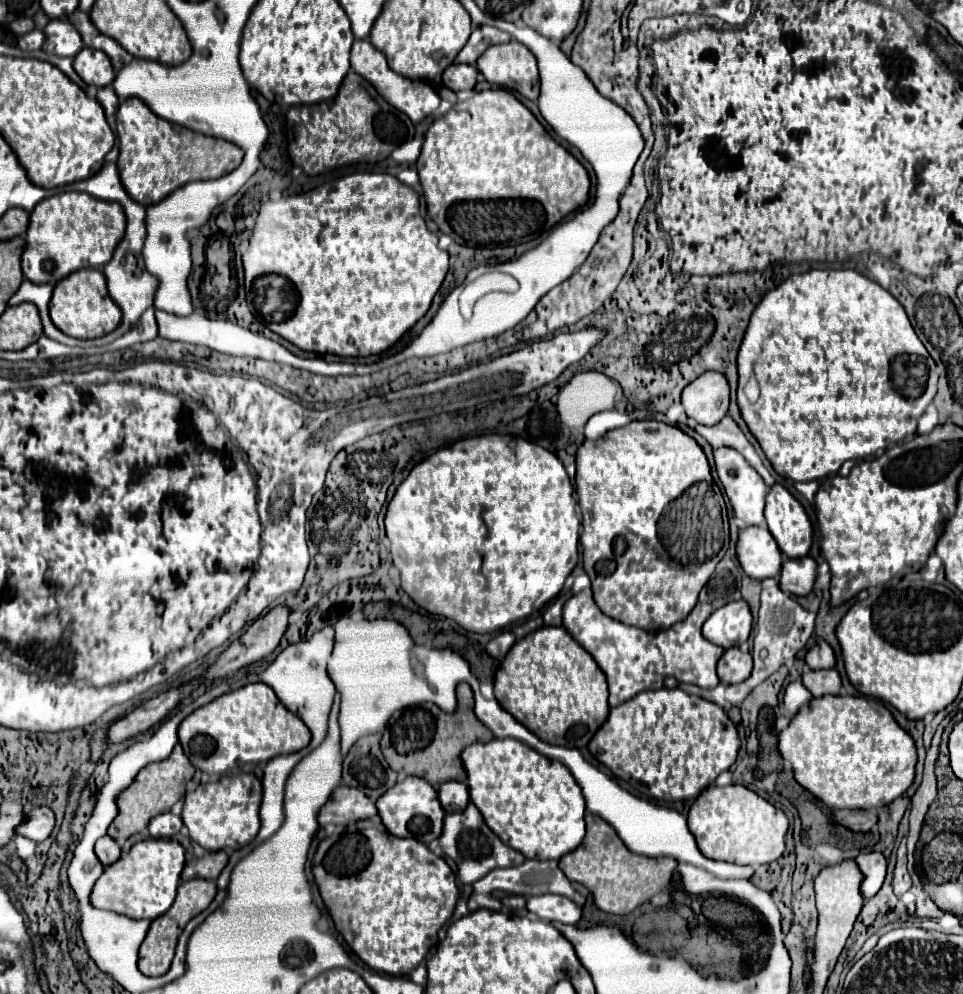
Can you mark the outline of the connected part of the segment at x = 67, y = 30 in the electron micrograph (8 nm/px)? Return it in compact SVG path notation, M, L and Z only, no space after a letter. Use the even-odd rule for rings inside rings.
M51 20L43 32L45 32L43 50L47 54L75 56L83 48L79 32L75 32L75 28L71 28L71 22L67 20Z

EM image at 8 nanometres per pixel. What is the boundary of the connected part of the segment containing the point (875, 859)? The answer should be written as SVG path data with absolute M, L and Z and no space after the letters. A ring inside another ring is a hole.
M869 852L869 854L859 854L855 858L855 862L857 862L859 872L863 876L859 890L861 890L863 898L869 900L879 892L879 888L881 888L881 884L885 880L887 860L885 860L885 856L881 852Z

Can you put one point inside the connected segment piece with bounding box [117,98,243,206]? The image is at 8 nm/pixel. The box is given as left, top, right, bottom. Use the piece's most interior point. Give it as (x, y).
(156, 157)

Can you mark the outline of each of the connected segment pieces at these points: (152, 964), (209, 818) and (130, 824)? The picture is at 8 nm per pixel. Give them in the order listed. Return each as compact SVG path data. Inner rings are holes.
M193 878L189 882L183 882L179 886L179 892L177 892L177 898L175 898L175 904L173 908L167 910L167 916L159 916L159 920L153 920L151 926L149 926L149 932L141 944L141 956L139 956L139 970L145 974L145 976L163 976L169 966L171 966L171 960L175 956L175 946L177 946L177 938L179 934L183 932L185 924L197 916L199 912L203 912L211 900L215 898L217 894L217 886L213 880L203 880L203 878Z
M231 774L221 776L215 782L199 784L197 790L185 794L183 822L189 828L189 836L208 851L239 850L249 844L259 832L259 806L261 806L261 780L255 774Z
M177 744L173 748L173 752L171 752L171 756L167 760L161 760L161 762L145 766L137 774L135 782L125 792L119 794L119 800L117 800L119 816L111 822L107 834L121 844L129 836L133 836L137 832L143 832L147 828L147 824L149 824L151 818L155 818L157 814L163 814L163 812L171 810L171 806L177 800L181 800L181 796L185 794L185 784L193 778L193 774L195 774L195 768L191 766L189 758L185 756L181 744Z

